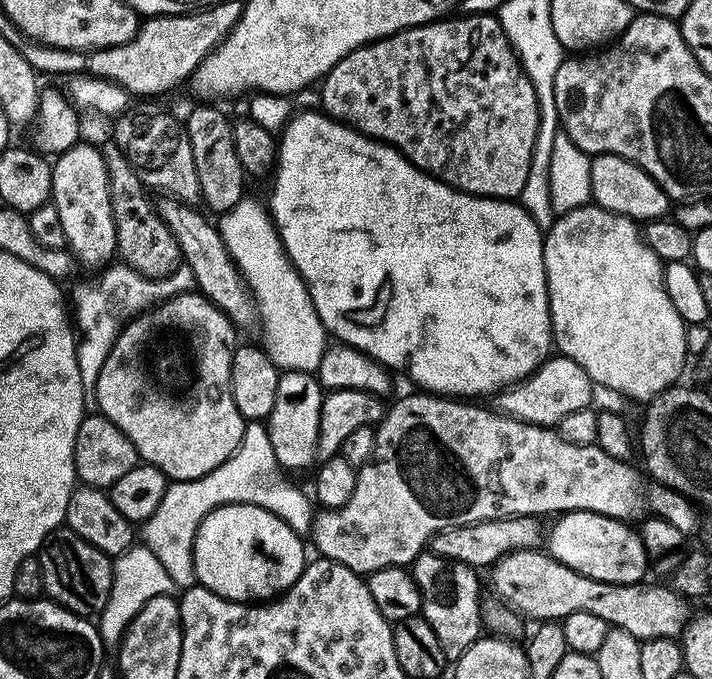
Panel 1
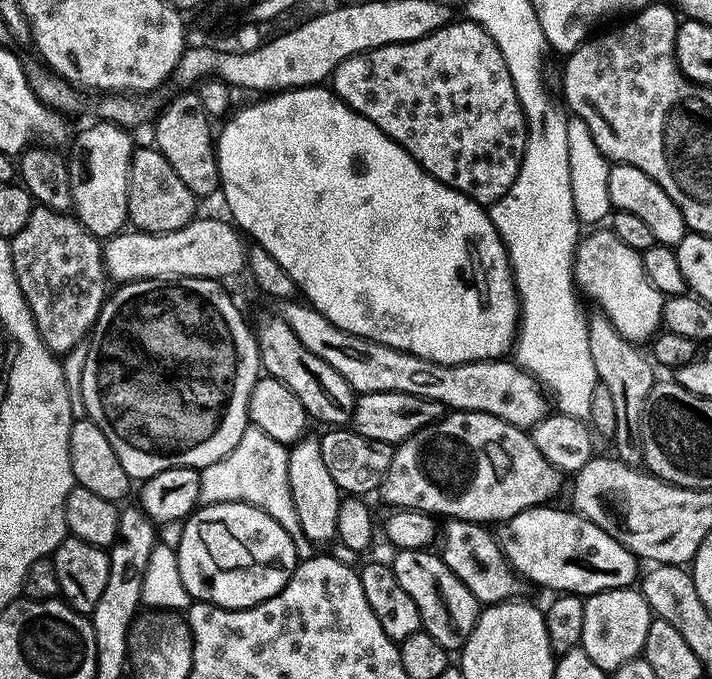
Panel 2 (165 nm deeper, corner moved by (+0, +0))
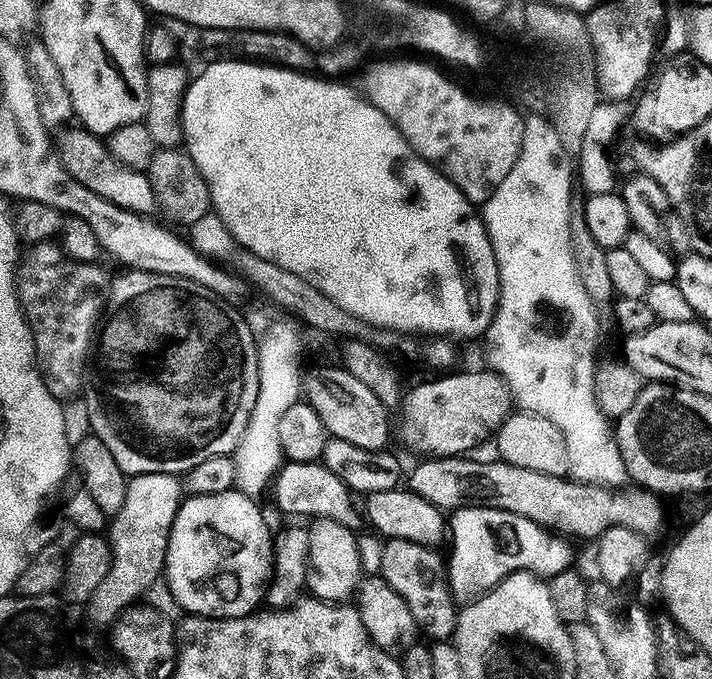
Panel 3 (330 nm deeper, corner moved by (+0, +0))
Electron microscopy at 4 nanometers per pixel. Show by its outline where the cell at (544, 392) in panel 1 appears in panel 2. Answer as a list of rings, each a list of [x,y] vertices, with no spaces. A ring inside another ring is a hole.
[[[304,302],[281,303],[278,315],[286,321],[290,330],[294,330],[294,334],[298,334],[298,342],[302,342],[302,346],[306,346],[306,350],[310,350],[310,354],[318,354],[318,358],[322,358],[322,362],[334,366],[334,370],[338,370],[338,374],[342,374],[342,378],[346,378],[352,391],[357,394],[362,392],[401,392],[433,400],[435,404],[448,410],[494,414],[498,418],[525,430],[530,430],[543,416],[549,415],[550,400],[545,389],[531,374],[524,371],[519,364],[511,359],[479,360],[469,364],[439,364],[433,360],[418,358],[409,352],[403,352],[397,348],[391,348],[385,344],[350,334],[331,324],[317,308]]]

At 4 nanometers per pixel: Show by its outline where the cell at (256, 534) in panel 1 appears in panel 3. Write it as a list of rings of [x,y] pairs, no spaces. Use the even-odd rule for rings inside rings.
[[[233,490],[209,496],[188,496],[176,512],[166,554],[166,579],[174,598],[185,613],[197,616],[247,616],[261,607],[274,571],[273,533],[260,513],[257,501],[245,492]]]

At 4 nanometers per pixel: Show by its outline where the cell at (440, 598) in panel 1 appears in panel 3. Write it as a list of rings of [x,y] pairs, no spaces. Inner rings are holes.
[[[385,539],[379,575],[390,582],[390,586],[394,586],[402,598],[406,598],[406,606],[410,606],[423,635],[425,632],[426,635],[433,636],[433,641],[444,642],[455,633],[458,601],[448,582],[445,557],[438,553],[436,548],[427,548],[418,542]]]

